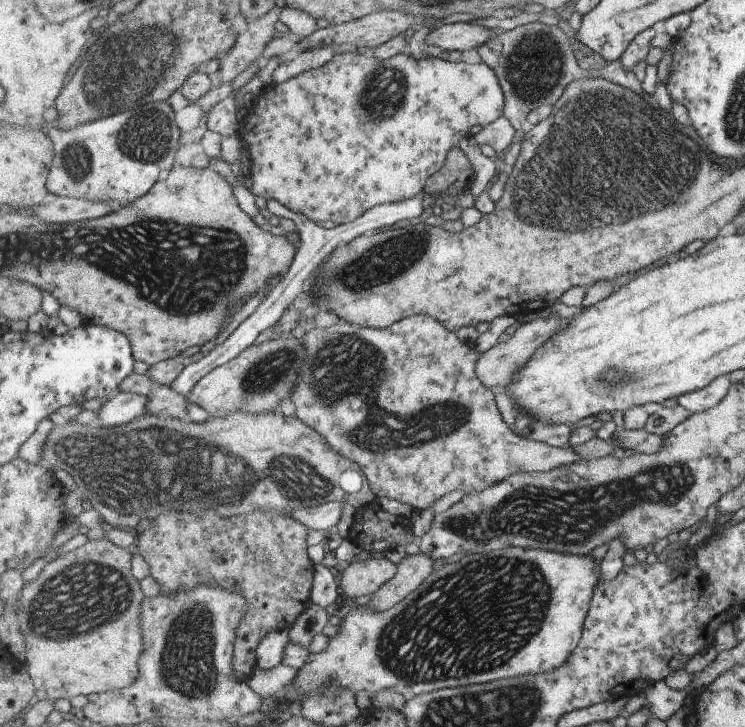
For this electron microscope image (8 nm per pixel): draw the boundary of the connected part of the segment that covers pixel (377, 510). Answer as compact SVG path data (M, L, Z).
M373 502L355 511L347 538L368 552L381 554L397 546L419 542L413 533L409 534L407 527L411 528L406 518L389 514L379 507L378 502Z

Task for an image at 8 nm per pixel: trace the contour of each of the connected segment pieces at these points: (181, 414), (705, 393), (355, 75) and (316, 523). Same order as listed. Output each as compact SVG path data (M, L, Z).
M162 386L156 393L149 394L147 415L165 414L167 417L185 418L189 410L190 398L188 395L179 392L171 386Z
M721 375L709 384L709 386L682 394L676 400L679 405L687 409L691 414L700 413L717 406L719 401L724 397L728 386L728 377Z
M342 48L337 54L323 66L311 69L284 83L271 83L257 93L255 106L242 111L244 121L242 127L242 142L247 145L251 170L249 176L252 179L251 192L262 196L266 200L276 200L293 212L303 212L316 223L331 220L336 226L352 223L356 218L362 217L367 210L379 206L379 204L396 203L412 199L423 192L427 180L437 174L445 165L451 149L457 149L461 140L473 136L471 128L475 126L486 127L499 120L506 112L506 95L499 82L498 74L485 62L468 64L467 62L450 62L441 57L426 57L415 59L410 54L397 53L388 59L378 59L375 56L365 56L354 49Z
M338 498L338 500L329 501L316 507L304 506L288 513L276 512L275 514L291 516L308 529L326 531L339 524L341 512L343 512L342 503L343 501Z

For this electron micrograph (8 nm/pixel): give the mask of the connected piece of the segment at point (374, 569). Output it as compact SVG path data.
M385 557L350 564L342 574L341 589L349 602L364 601L398 573L398 565Z

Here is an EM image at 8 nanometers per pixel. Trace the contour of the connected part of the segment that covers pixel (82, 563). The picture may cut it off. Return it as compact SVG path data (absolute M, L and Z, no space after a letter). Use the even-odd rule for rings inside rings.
M102 538L95 541L87 541L82 547L61 555L61 558L49 562L36 579L29 581L20 594L20 609L16 612L16 619L19 624L18 630L24 636L25 658L24 664L27 672L31 675L35 685L36 700L61 700L75 698L75 696L89 696L99 693L106 693L109 690L122 689L134 684L138 680L139 661L143 652L143 636L139 630L139 616L141 616L142 602L145 594L141 592L141 584L135 578L132 571L132 553L129 550L115 546L113 542Z

